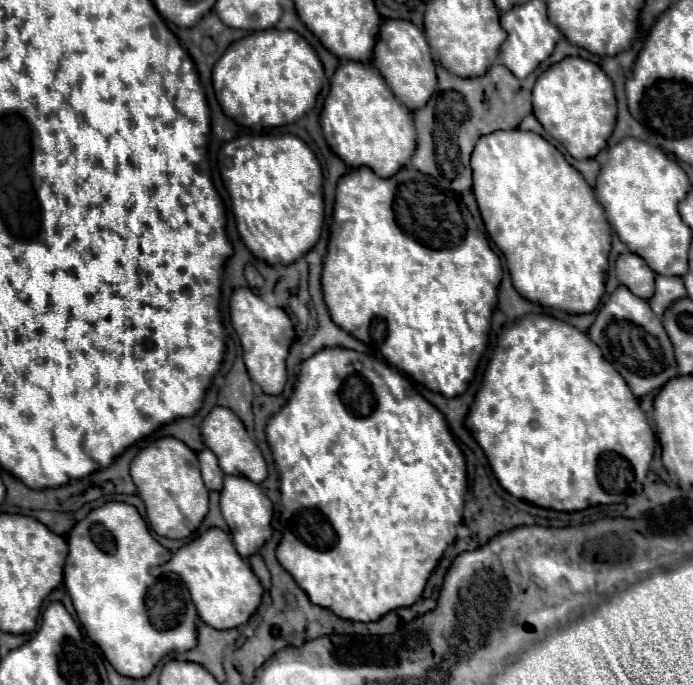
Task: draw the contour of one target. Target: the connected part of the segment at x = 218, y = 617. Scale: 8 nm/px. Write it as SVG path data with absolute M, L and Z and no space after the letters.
M209 528L189 544L181 546L163 566L167 572L181 576L187 584L199 618L215 630L229 630L247 624L261 604L263 588L249 564L235 552L233 540L221 528Z

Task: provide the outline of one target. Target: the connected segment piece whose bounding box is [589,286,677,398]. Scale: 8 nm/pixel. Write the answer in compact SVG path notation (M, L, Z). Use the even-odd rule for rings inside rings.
M619 286L601 306L593 326L589 328L589 338L601 348L605 360L611 362L613 368L625 378L637 398L659 390L671 376L677 376L673 346L661 320L651 312L647 300L637 298L623 286Z

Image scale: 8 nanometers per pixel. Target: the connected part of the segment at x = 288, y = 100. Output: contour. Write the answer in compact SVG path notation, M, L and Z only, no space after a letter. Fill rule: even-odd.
M261 30L253 32L229 46L229 50L217 60L213 68L213 88L215 96L223 108L223 112L233 118L239 124L261 132L263 128L275 128L283 124L291 124L297 118L301 118L305 112L309 112L315 106L317 94L321 90L323 82L323 66L315 54L315 50L309 46L309 42L293 32L293 30Z

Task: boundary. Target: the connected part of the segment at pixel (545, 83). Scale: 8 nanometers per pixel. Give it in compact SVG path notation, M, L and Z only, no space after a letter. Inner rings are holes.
M567 56L537 78L533 88L533 114L575 160L595 158L615 126L617 102L613 82L601 66L577 56Z

